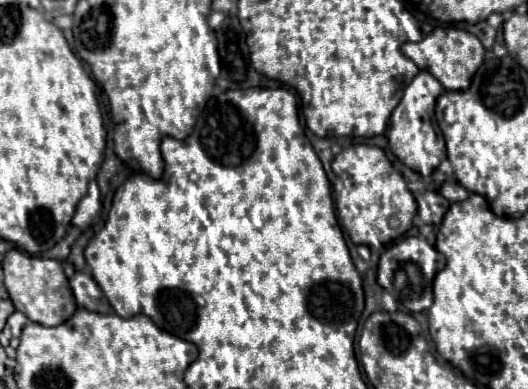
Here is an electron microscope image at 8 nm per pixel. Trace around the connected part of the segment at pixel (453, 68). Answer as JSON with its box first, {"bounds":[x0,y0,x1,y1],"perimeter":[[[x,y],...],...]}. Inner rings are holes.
{"bounds":[403,28,485,90],"perimeter":[[[435,28],[429,36],[425,36],[421,42],[407,42],[403,44],[403,54],[413,60],[419,70],[431,72],[445,90],[467,90],[471,84],[473,74],[483,64],[485,48],[479,42],[477,36],[459,30],[459,28]]]}

